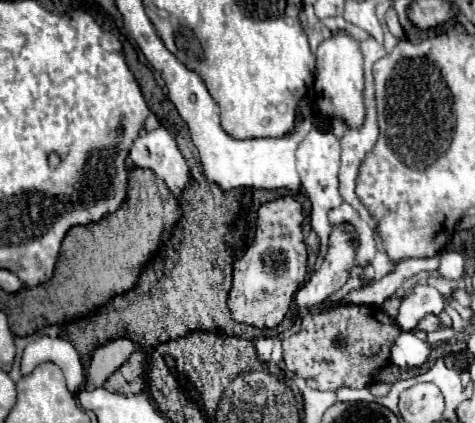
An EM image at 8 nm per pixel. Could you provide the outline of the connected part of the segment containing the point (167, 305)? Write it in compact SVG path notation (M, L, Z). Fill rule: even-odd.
M146 67L146 71L148 71L148 75L136 77L136 81L138 81L144 97L148 99L152 111L156 115L164 115L164 127L168 127L168 131L174 133L174 139L180 145L180 151L190 165L192 183L184 191L184 197L180 197L182 217L176 223L176 229L172 231L170 245L162 247L150 259L150 263L144 267L138 285L132 289L130 303L124 297L116 297L106 307L108 313L104 313L104 307L102 307L102 315L96 315L96 319L82 319L80 333L78 333L78 321L76 321L76 325L70 323L70 327L62 327L60 337L72 341L72 345L76 347L76 351L80 355L92 353L96 347L110 341L110 327L114 325L114 319L110 323L110 317L114 317L114 313L116 313L116 325L112 329L118 331L118 337L128 337L146 351L154 349L156 345L166 343L170 339L184 337L188 331L220 331L220 333L226 331L226 335L238 335L248 341L258 339L260 335L274 337L274 335L278 335L278 329L262 329L260 331L252 325L236 323L230 317L226 297L228 297L228 291L232 289L232 265L240 255L244 255L244 251L252 243L258 207L268 199L274 201L274 199L282 197L282 193L284 195L294 195L294 193L290 193L288 189L280 189L280 191L252 191L252 195L244 195L244 189L238 189L238 191L230 191L230 193L224 191L224 195L222 195L222 189L216 183L208 183L208 179L204 177L200 157L198 157L198 151L190 139L186 123L180 119L180 115L172 103L170 103L170 109L166 109L168 97L162 93L162 89L152 79L154 77L152 71L148 67Z

